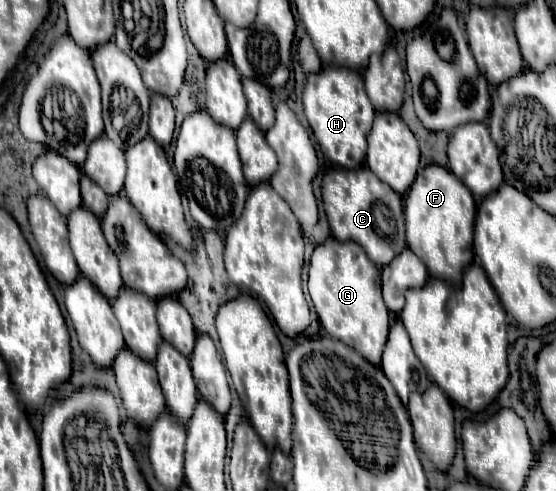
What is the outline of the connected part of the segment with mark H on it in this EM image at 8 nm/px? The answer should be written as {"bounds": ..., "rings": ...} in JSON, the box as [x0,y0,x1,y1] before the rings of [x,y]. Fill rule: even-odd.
{"bounds":[304,68,374,170],"rings":[[[322,68],[306,78],[304,88],[304,114],[308,124],[324,152],[324,156],[348,170],[364,164],[366,158],[366,134],[372,128],[374,106],[364,92],[360,72],[350,72],[350,68]]]}

